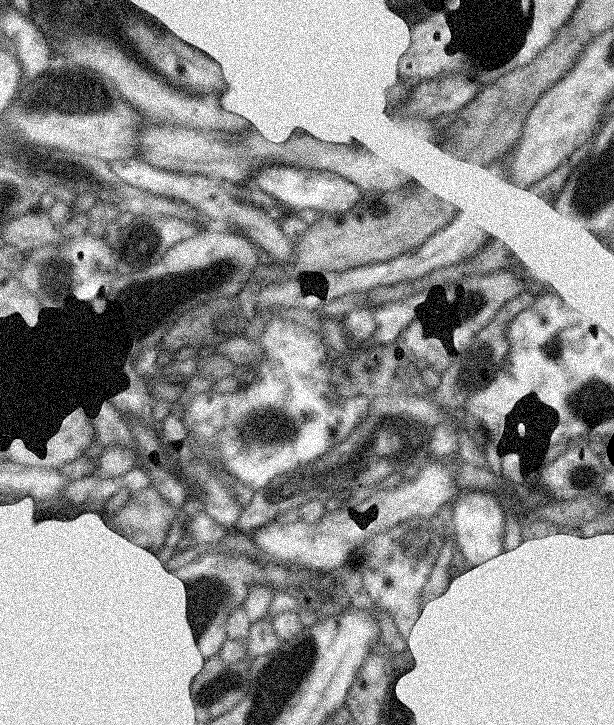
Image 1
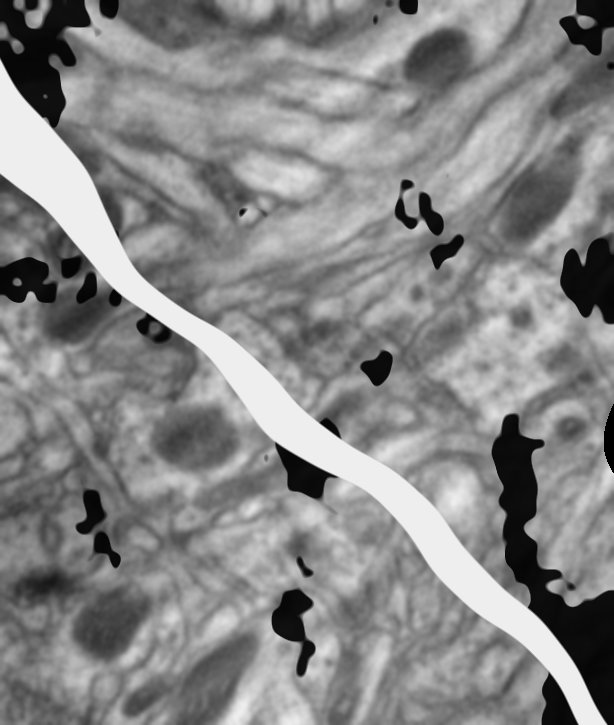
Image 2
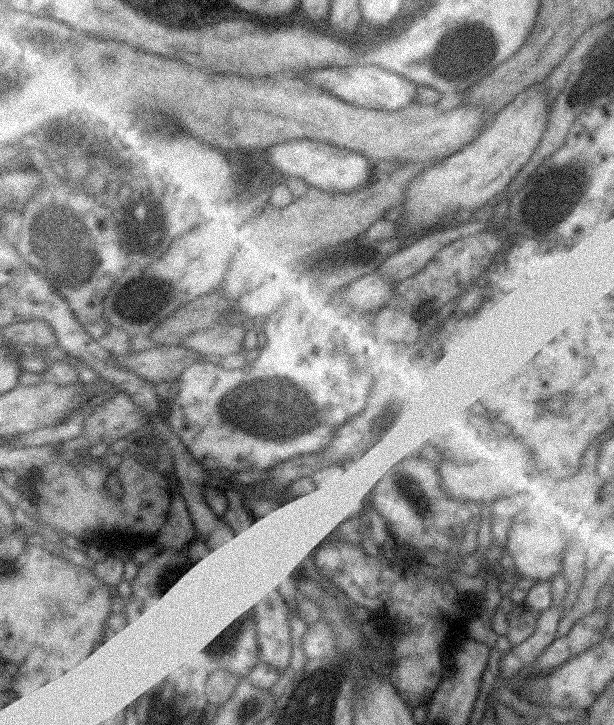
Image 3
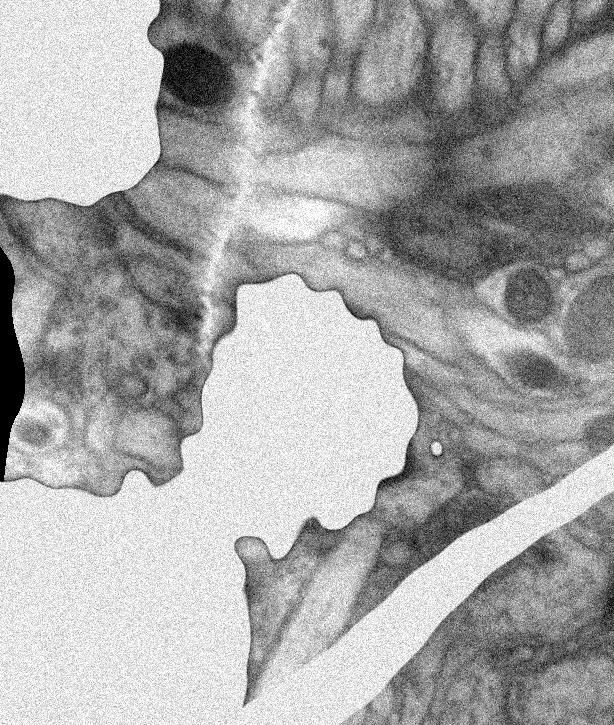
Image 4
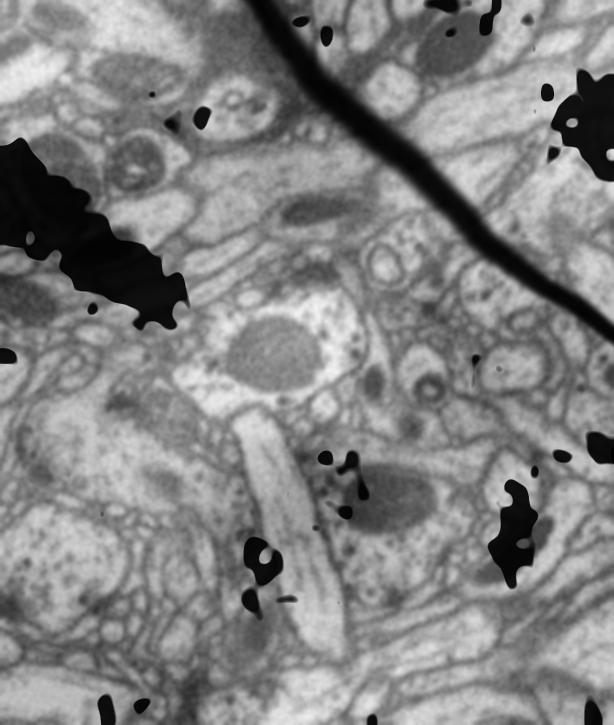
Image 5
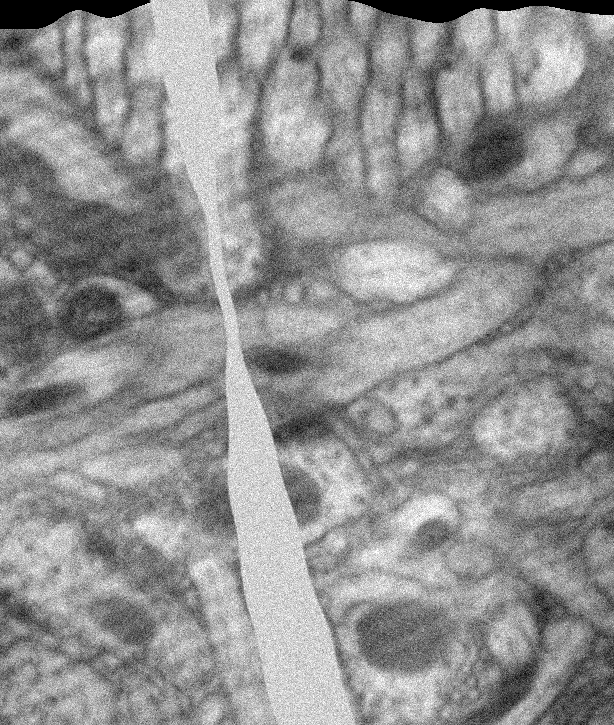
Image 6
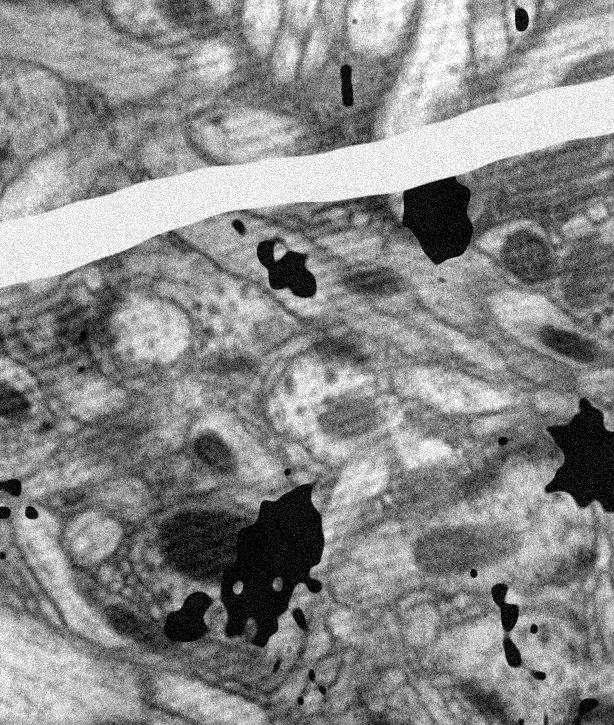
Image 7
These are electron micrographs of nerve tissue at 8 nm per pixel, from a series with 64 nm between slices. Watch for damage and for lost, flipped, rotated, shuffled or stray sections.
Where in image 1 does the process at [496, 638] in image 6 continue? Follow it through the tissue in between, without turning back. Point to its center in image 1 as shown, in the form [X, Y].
[480, 525]

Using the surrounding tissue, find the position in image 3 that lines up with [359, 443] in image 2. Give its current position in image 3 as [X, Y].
[427, 468]

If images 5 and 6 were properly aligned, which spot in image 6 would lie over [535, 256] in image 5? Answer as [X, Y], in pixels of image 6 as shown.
[587, 363]

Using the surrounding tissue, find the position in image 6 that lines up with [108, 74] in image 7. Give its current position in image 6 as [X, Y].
[546, 237]

